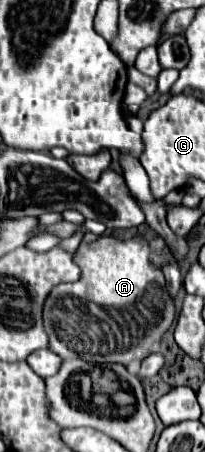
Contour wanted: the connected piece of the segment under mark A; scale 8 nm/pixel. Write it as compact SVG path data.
M101 235L93 243L79 245L75 261L81 267L81 279L77 283L57 285L43 311L45 329L49 335L49 349L63 359L73 359L75 355L91 363L121 363L143 361L161 343L163 335L169 331L177 317L175 299L171 297L163 273L151 263L151 239L137 235L129 241L119 241L111 235Z

